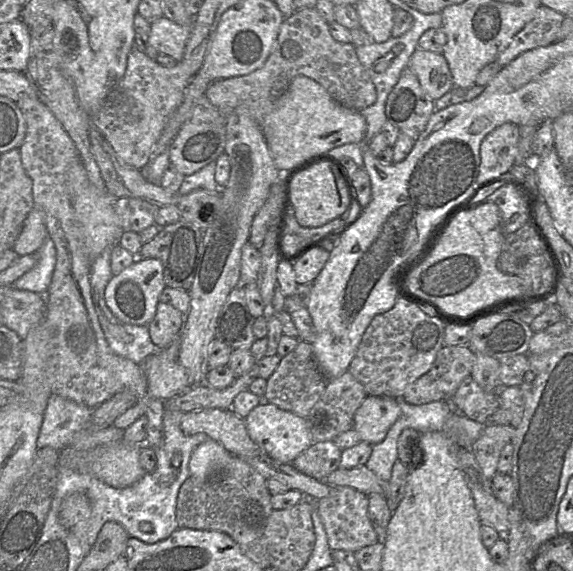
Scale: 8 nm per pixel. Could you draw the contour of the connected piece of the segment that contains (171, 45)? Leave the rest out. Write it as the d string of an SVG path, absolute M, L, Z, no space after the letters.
M161 16L150 23L149 42L159 54L169 55L179 62L183 58L190 33L191 27Z

